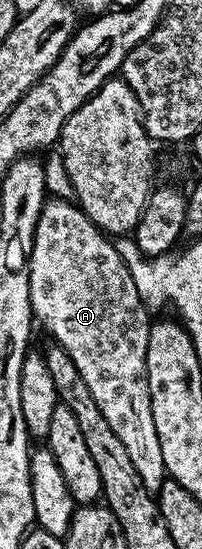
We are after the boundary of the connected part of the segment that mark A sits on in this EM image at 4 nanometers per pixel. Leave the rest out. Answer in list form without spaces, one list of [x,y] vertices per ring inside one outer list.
[[[47,200],[40,212],[31,253],[31,312],[38,325],[40,322],[55,337],[52,339],[66,352],[69,360],[77,364],[81,380],[85,380],[93,400],[97,400],[101,416],[109,420],[109,428],[113,428],[113,432],[117,432],[121,439],[121,444],[125,444],[125,452],[129,452],[129,460],[133,460],[133,468],[137,468],[137,476],[141,476],[145,488],[158,492],[168,477],[168,472],[161,456],[161,440],[157,440],[157,428],[153,424],[147,379],[147,349],[153,318],[152,315],[147,315],[147,310],[143,307],[145,298],[137,292],[132,267],[127,267],[126,260],[111,242],[114,241],[102,230],[98,230],[78,205],[71,203],[70,206],[67,202]]]

